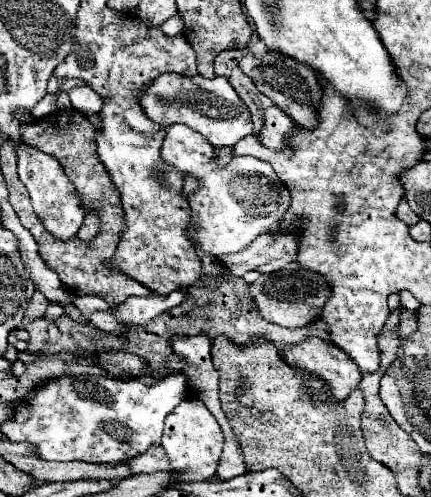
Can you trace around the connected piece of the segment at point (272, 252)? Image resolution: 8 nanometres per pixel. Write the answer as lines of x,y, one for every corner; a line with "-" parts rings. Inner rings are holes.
266,233
266,235
260,235
256,241
252,241
244,251
238,251
238,253
232,253
232,255
222,255
222,257
218,257
218,261
220,261
220,265
224,265
228,269
230,277
242,277
246,271
272,273
272,271
278,271
278,269
296,267
296,261
294,261
296,249
298,249
298,243
296,243
296,239
290,239
290,233
288,233
288,237
278,235
278,239
272,237
272,233

